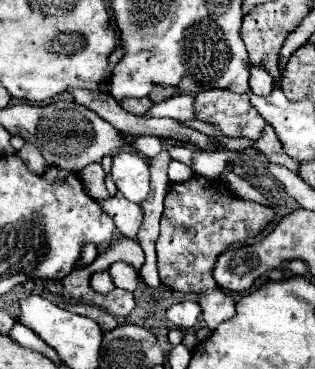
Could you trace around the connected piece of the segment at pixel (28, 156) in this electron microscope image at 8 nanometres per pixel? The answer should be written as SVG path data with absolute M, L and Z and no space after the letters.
M24 144L24 148L18 152L18 156L24 160L28 170L34 174L44 174L48 170L46 160L42 158L42 154L32 144Z

